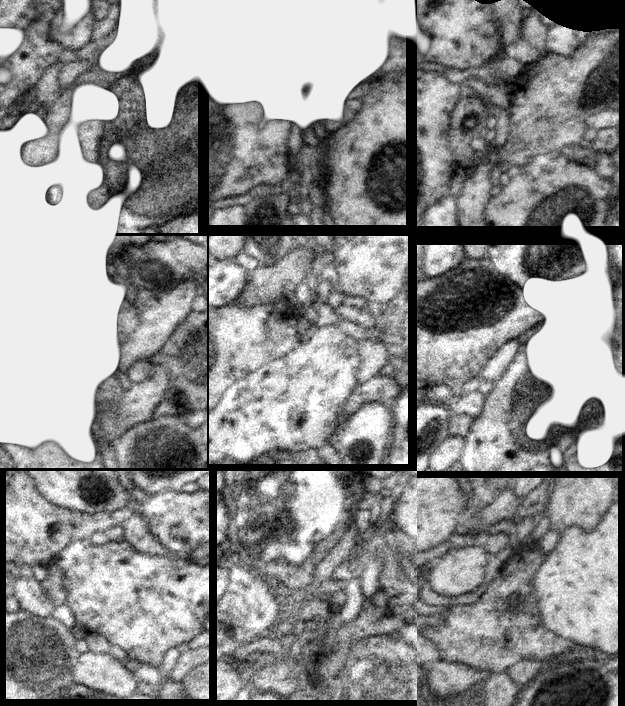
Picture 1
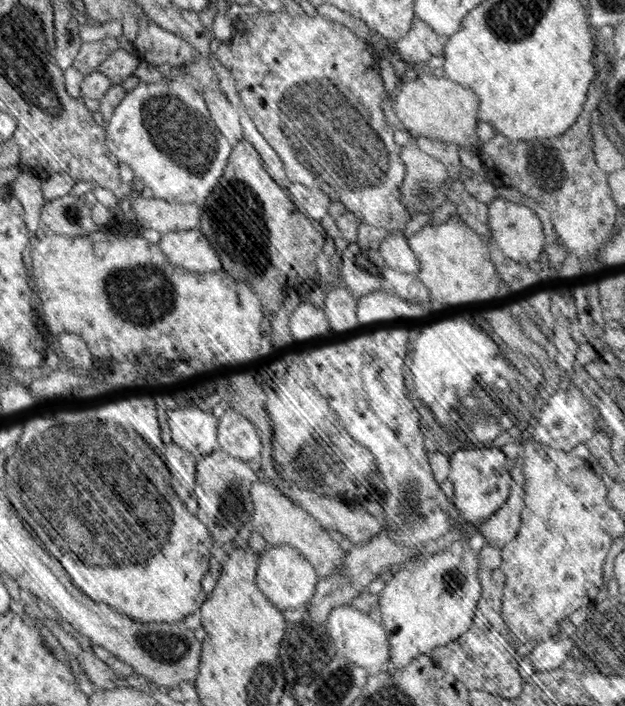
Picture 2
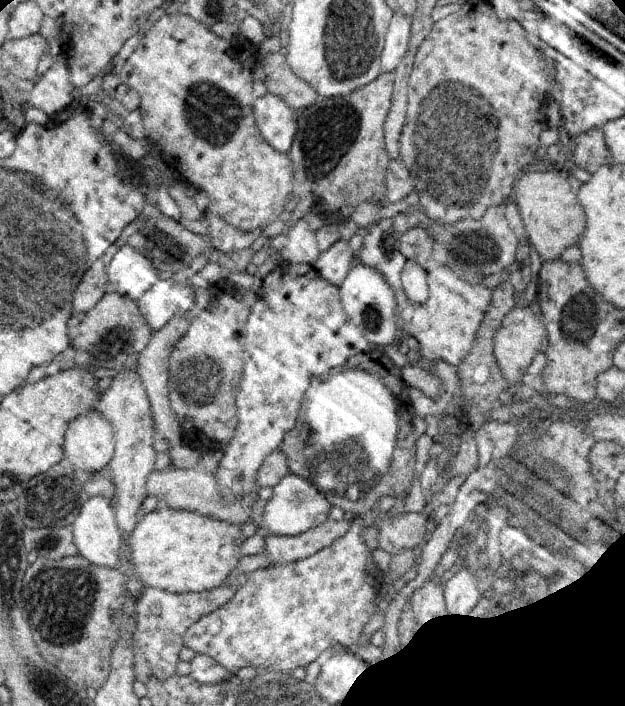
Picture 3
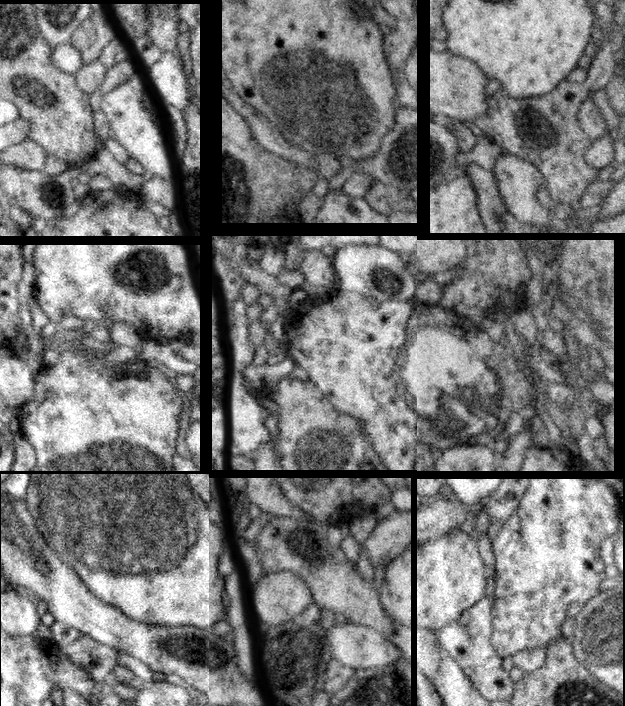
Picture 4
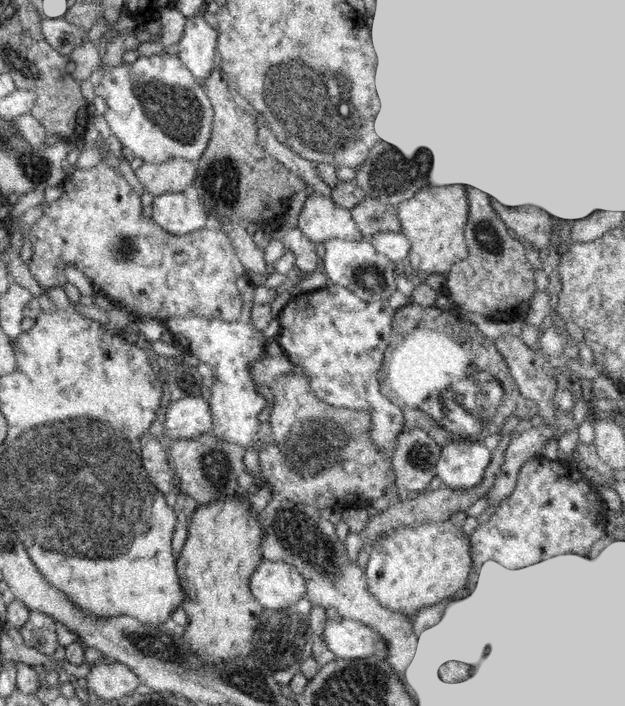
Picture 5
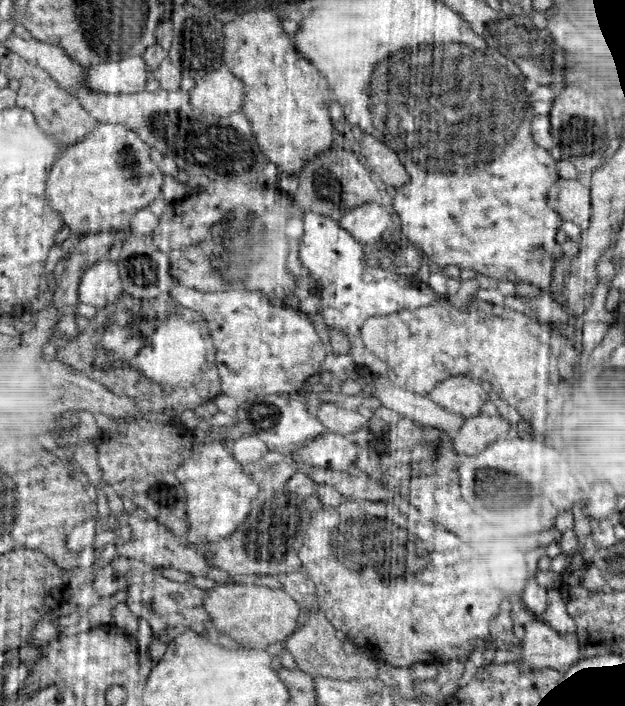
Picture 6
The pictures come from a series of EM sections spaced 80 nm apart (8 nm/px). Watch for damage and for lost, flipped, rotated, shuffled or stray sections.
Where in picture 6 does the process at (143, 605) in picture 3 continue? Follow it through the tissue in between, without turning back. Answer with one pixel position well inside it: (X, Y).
(58, 114)

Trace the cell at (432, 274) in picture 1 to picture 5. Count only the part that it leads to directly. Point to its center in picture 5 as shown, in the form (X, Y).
(172, 212)

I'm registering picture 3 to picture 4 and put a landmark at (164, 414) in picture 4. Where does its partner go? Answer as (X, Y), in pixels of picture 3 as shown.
(123, 222)

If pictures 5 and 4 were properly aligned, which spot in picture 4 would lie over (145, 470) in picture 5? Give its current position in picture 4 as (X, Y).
(188, 482)

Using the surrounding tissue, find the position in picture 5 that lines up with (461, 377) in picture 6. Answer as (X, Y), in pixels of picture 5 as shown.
(168, 232)

